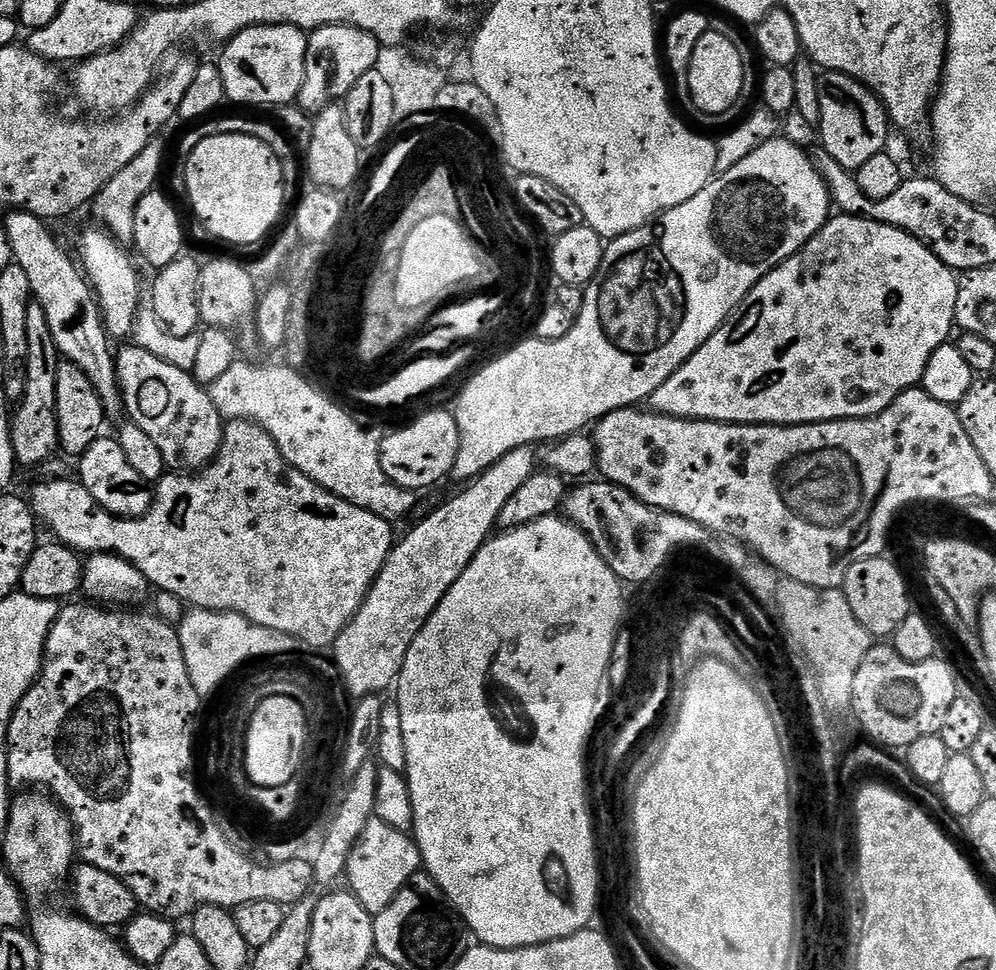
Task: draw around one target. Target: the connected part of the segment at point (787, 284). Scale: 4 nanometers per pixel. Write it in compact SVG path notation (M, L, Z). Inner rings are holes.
M833 215L817 236L758 281L724 325L675 374L666 378L658 390L654 390L650 398L651 411L683 420L713 420L719 424L825 424L827 420L861 420L882 414L882 410L891 406L908 388L917 387L923 381L930 354L934 354L938 346L949 343L951 336L948 335L952 328L954 332L956 324L959 285L957 273L922 246L918 238L889 224L867 220L865 216Z

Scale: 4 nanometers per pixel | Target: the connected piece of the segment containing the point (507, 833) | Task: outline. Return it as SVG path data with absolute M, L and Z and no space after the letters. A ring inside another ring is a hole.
M553 514L546 518L538 518L534 522L530 522L521 528L510 528L501 531L499 534L493 535L478 550L478 554L470 562L470 566L466 566L466 570L458 578L458 582L454 582L454 586L450 586L448 593L442 598L442 602L434 610L432 617L426 622L426 626L422 626L422 630L418 634L418 638L414 638L414 642L410 646L410 650L404 659L404 665L400 671L400 679L394 685L394 702L400 707L402 714L402 734L406 738L406 766L403 773L408 777L408 785L410 786L410 802L414 802L414 822L412 823L411 835L416 841L418 850L420 851L420 859L422 861L423 871L432 877L434 883L444 891L444 897L448 903L456 909L456 915L466 925L467 931L473 937L476 936L481 945L490 948L529 948L535 944L549 944L551 940L561 940L567 936L572 936L576 932L585 931L589 927L588 924L597 915L592 908L592 838L584 836L584 787L580 783L580 771L578 770L578 753L584 748L584 736L586 730L590 727L590 719L592 712L598 711L598 694L600 693L600 676L604 676L606 665L608 665L608 648L612 648L612 632L616 632L616 620L620 620L620 599L625 596L625 585L614 574L614 570L610 570L610 566L606 566L606 562L598 554L598 550L593 546L592 540L585 532L581 532L575 524L567 519L561 518L559 515ZM488 668L492 668L492 672L517 672L518 670L530 670L530 711L534 713L536 720L536 729L538 729L538 743L530 746L527 750L514 750L513 745L507 745L502 742L502 738L498 735L498 730L490 724L488 711L482 706L482 698L484 697L484 676L488 676Z

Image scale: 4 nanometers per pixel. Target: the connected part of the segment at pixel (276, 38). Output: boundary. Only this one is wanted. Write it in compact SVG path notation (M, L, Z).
M289 24L242 30L223 45L218 67L224 95L236 104L288 104L299 97L306 78L308 33Z

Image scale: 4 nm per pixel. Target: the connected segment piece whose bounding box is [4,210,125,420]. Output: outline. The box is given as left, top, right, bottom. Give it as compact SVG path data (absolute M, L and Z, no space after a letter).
M9 211L4 218L15 263L22 266L30 281L33 299L46 311L51 334L61 357L72 363L94 383L102 400L105 417L112 420L125 411L123 389L116 372L111 339L104 325L99 301L79 265L68 256L45 221L29 212Z

